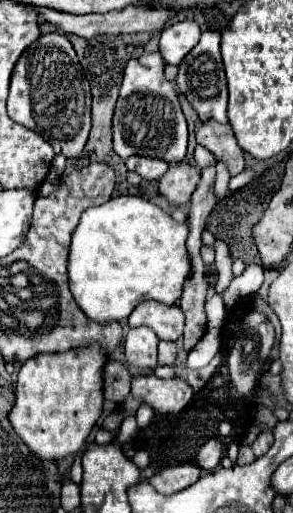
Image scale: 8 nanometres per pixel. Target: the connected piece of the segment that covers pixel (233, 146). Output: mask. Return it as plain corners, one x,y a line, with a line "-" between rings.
197,123
197,143
209,149
217,161
223,161
231,175
239,175
245,169
243,151
237,145
237,139
229,125
215,123

